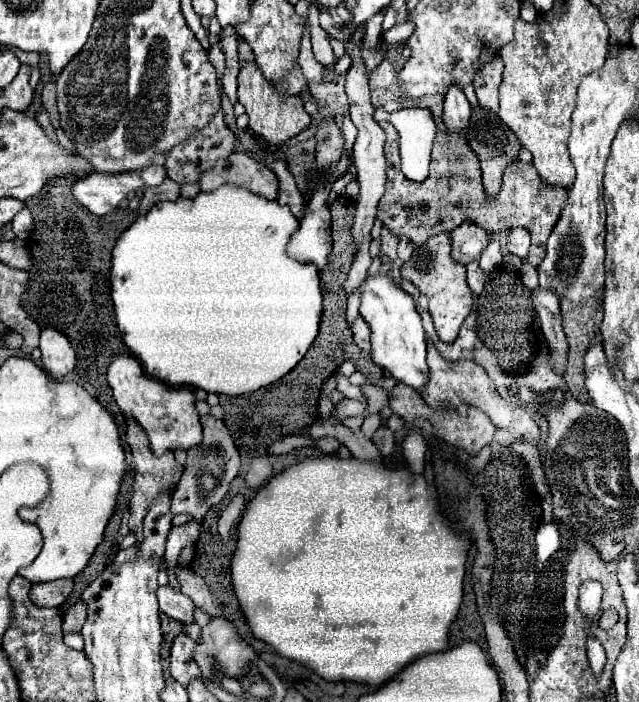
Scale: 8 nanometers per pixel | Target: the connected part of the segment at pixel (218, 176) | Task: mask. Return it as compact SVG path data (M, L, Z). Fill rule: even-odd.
M242 152L232 154L226 160L218 160L214 168L204 172L200 178L200 190L216 190L222 184L236 184L252 190L266 200L278 198L278 178L276 174L262 162L256 162Z

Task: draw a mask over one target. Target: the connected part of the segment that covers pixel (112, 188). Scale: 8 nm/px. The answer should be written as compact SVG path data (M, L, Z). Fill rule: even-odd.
M126 172L120 176L90 174L78 180L72 188L76 200L96 216L112 212L130 192L144 186L140 172Z

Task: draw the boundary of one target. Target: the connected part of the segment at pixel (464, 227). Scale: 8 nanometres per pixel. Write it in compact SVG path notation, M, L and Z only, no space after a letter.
M464 222L450 232L452 238L452 258L460 264L470 264L480 260L482 252L486 250L490 236L484 228L476 228L472 222Z

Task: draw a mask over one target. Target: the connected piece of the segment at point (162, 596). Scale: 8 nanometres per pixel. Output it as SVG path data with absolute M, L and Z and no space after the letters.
M170 584L158 588L158 602L160 602L160 610L164 614L168 614L170 618L174 618L182 624L192 624L194 622L196 604L186 594L174 590Z

